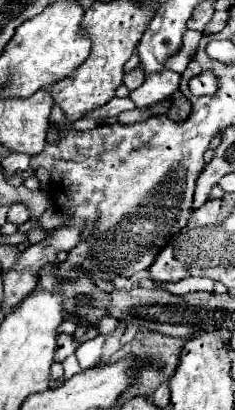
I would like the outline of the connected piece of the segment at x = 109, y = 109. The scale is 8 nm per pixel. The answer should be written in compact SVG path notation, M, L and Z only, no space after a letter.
M114 97L112 100L109 101L109 103L101 105L97 113L99 113L99 117L101 117L101 119L107 119L107 117L117 117L119 113L135 108L136 105L128 97Z

